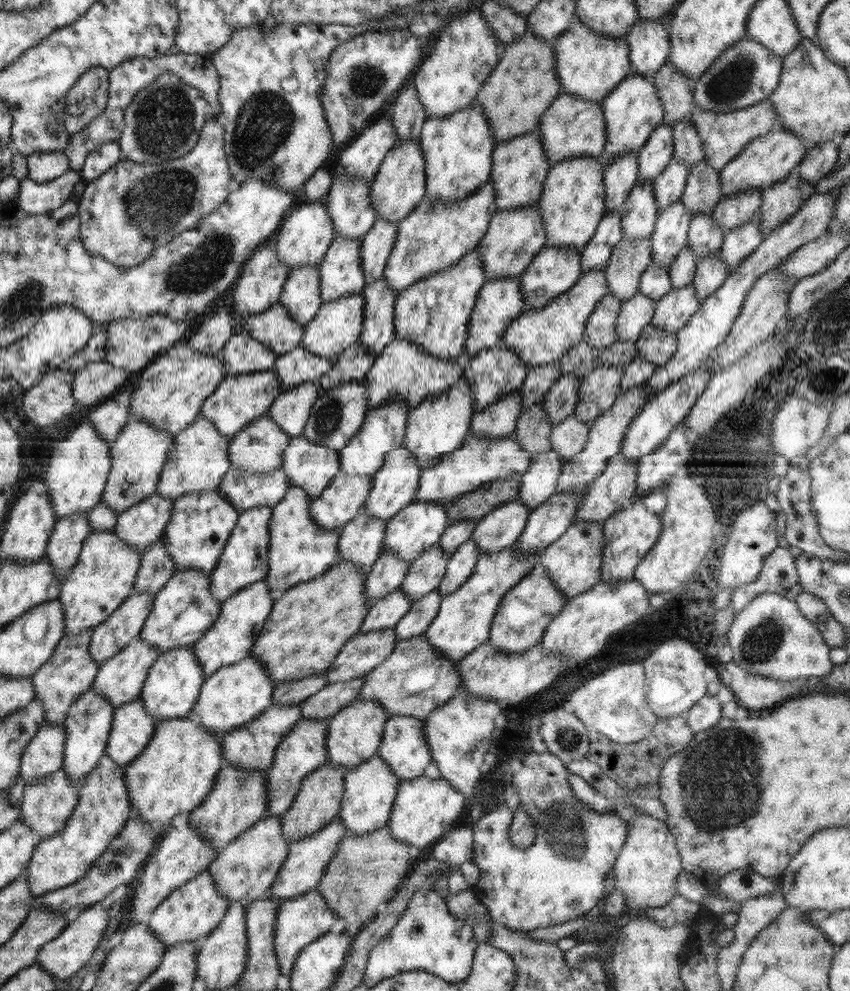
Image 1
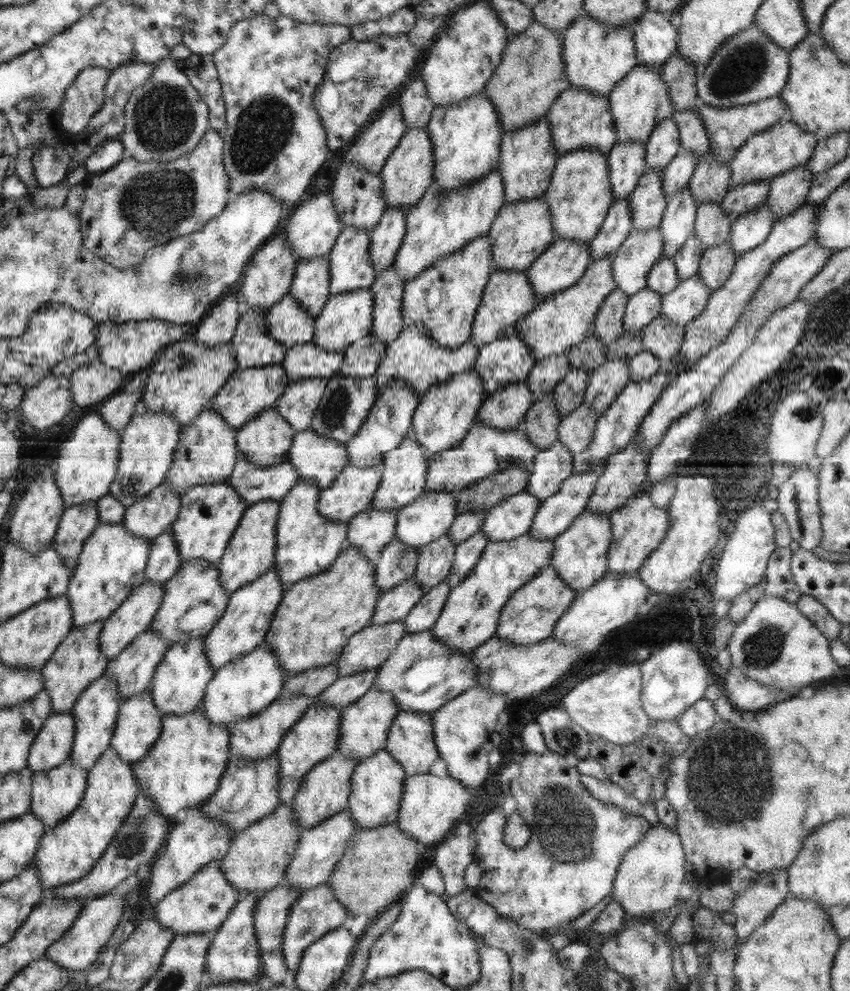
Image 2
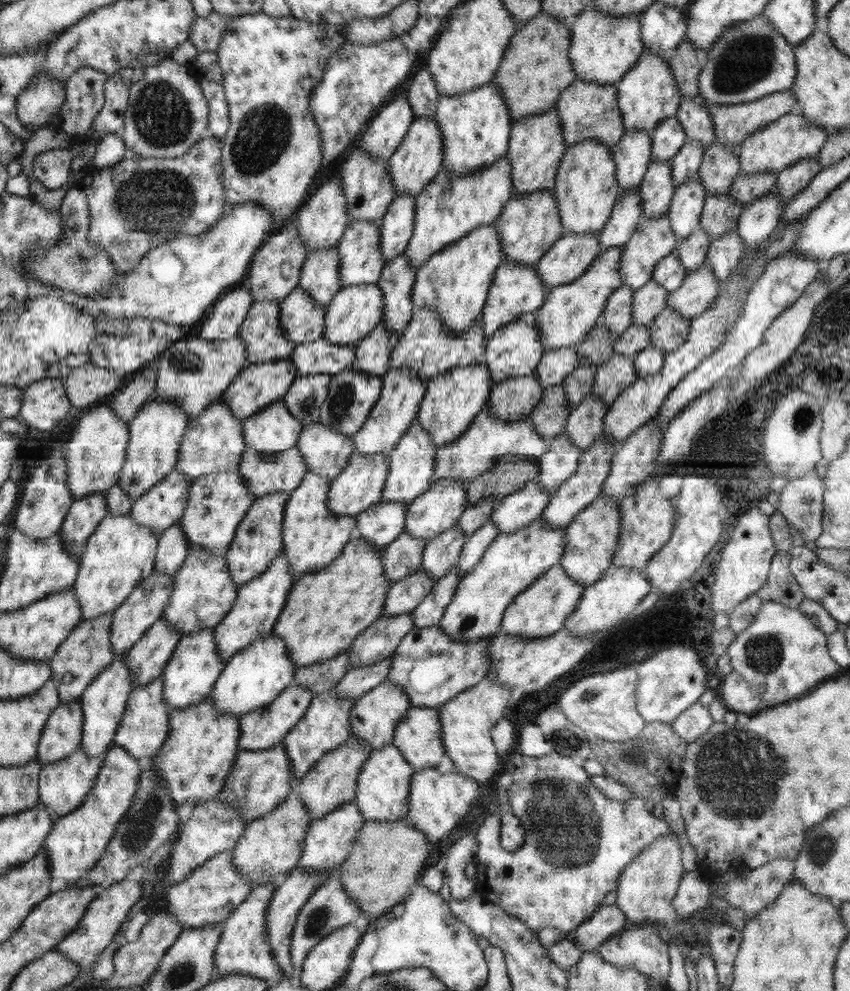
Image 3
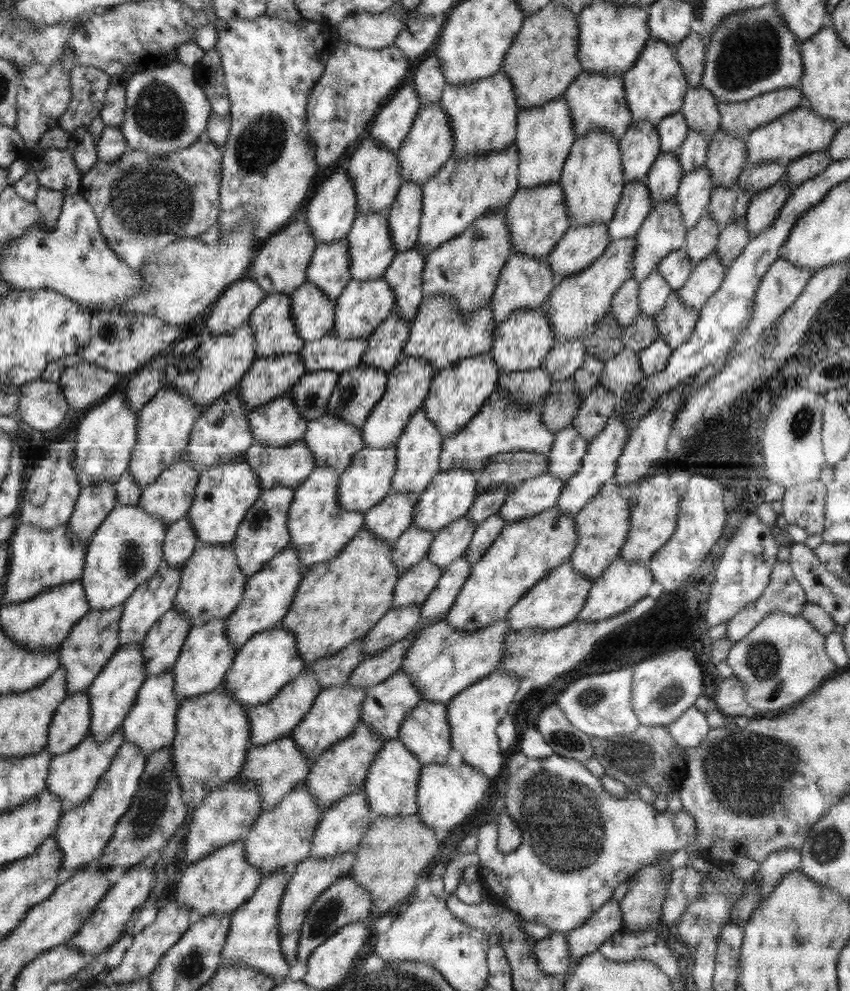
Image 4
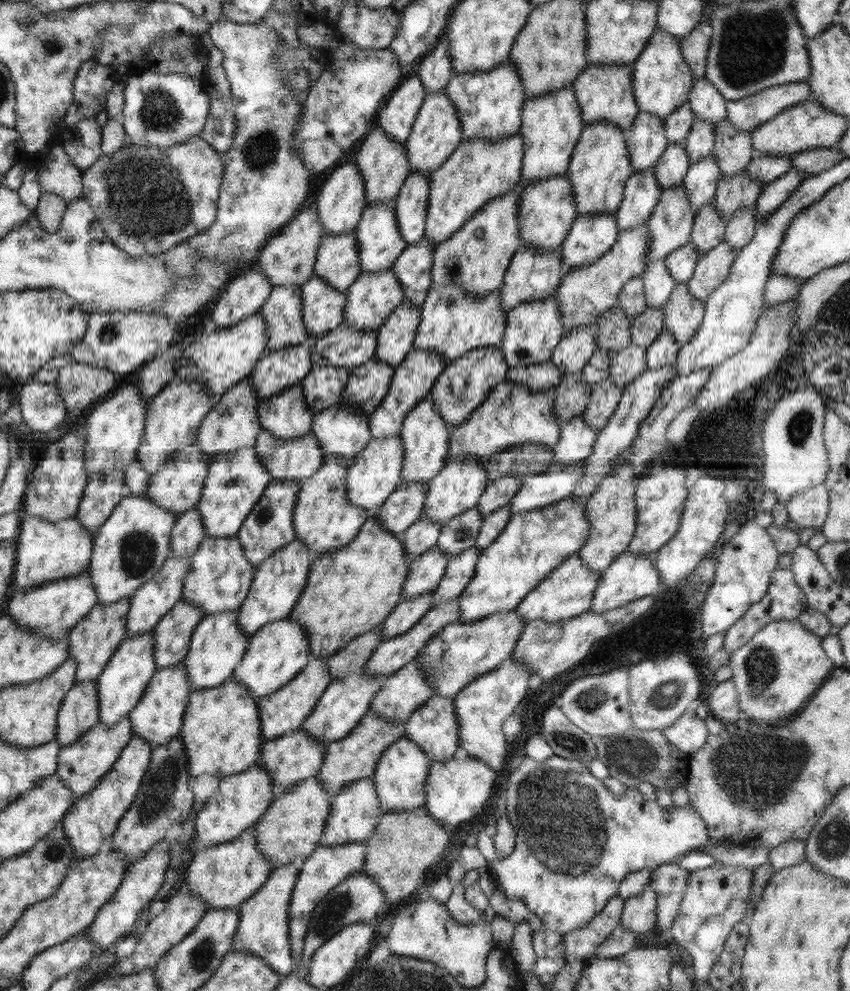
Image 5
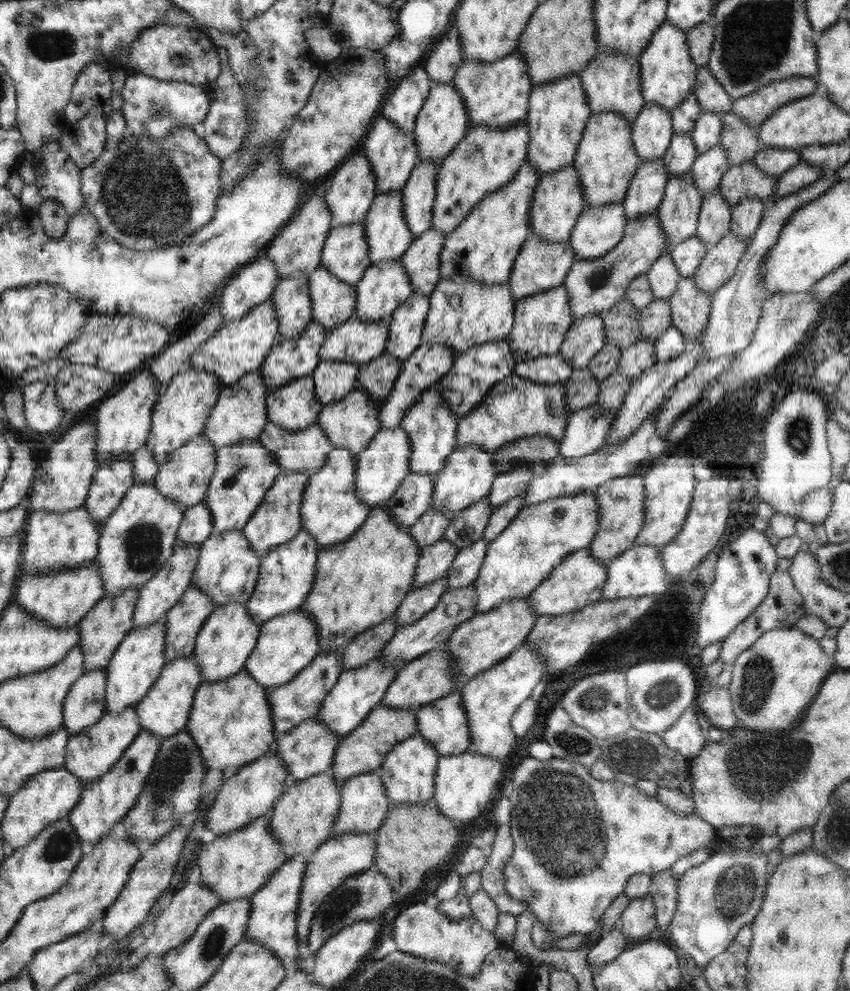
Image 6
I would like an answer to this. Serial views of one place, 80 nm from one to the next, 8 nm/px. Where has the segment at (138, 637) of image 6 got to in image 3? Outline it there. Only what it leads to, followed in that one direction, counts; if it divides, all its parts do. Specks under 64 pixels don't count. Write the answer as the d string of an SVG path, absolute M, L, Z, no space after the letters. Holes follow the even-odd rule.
M116 654L115 659L100 673L79 696L83 710L83 735L81 747L91 757L100 756L109 746L113 745L115 732L120 726L120 719L124 714L126 701L134 689L133 678L123 654Z

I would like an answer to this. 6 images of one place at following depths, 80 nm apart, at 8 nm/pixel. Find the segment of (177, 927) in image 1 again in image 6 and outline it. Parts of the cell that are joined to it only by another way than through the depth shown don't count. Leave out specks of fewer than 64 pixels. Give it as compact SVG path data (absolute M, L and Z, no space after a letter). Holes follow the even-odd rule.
M270 812L264 817L256 818L241 830L226 835L216 835L214 840L204 842L198 852L198 868L200 868L200 880L214 891L223 903L238 898L254 895L272 874L288 857L284 855L282 840L274 835L270 829Z

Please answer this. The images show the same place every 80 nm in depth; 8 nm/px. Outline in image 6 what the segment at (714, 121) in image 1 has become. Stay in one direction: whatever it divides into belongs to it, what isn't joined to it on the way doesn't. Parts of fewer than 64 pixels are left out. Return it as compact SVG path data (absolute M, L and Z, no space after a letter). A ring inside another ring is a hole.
M793 76L761 85L748 96L733 99L731 111L752 126L761 125L775 110L798 98L821 91L816 78Z

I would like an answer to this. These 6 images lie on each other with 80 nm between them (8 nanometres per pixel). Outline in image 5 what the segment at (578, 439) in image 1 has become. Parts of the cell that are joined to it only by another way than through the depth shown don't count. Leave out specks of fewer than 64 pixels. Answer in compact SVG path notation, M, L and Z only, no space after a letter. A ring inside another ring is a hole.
M610 378L598 382L592 387L590 401L583 411L586 423L592 429L600 431L606 427L608 420L618 408L618 403L621 402L624 387L618 387Z

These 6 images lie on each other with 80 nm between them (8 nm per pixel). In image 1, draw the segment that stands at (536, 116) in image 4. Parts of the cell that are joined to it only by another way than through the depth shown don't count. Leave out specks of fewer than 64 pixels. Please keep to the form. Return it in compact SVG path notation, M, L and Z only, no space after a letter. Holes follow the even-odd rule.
M537 127L532 132L516 136L513 140L500 142L494 147L492 168L489 180L496 193L497 212L511 209L518 210L523 206L533 206L538 201L546 180L548 169L552 166L544 155L540 131Z

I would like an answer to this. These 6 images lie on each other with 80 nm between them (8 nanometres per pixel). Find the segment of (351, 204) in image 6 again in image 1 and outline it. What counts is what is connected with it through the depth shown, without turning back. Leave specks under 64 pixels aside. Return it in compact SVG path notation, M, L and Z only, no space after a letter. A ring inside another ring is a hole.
M323 200L309 202L298 206L286 217L275 233L277 236L274 250L276 256L283 266L290 268L299 268L299 266L317 266L319 265L335 237L334 225L329 217L327 208Z

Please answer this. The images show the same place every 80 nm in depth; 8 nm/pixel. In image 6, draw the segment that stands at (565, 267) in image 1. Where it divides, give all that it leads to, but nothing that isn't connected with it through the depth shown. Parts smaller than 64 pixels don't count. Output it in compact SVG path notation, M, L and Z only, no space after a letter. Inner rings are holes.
M623 202L586 206L569 238L576 258L592 260L603 257L622 240L627 222Z

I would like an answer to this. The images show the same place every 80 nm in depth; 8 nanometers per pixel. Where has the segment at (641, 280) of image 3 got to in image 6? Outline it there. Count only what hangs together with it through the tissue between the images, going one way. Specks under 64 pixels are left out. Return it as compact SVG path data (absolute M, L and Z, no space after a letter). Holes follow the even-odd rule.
M691 172L668 179L657 219L667 234L670 250L695 234L702 201Z

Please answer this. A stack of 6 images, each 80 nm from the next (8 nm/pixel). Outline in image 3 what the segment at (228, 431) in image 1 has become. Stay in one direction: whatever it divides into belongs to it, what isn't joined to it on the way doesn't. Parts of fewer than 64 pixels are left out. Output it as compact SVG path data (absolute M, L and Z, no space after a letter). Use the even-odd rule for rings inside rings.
M289 359L261 364L248 364L232 380L232 384L228 386L228 389L218 401L225 402L230 407L230 411L234 413L236 419L244 420L252 417L258 411L262 411L269 404L282 400L297 377L296 366Z

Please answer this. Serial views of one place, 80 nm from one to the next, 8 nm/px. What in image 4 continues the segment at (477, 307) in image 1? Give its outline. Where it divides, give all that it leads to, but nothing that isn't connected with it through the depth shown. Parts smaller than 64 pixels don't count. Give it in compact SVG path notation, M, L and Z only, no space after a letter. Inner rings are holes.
M513 252L504 263L496 288L491 296L491 309L493 319L496 326L507 317L508 313L514 310L525 308L532 310L533 308L541 308L546 305L548 295L555 287L553 272L546 258L536 259L530 258L520 252Z

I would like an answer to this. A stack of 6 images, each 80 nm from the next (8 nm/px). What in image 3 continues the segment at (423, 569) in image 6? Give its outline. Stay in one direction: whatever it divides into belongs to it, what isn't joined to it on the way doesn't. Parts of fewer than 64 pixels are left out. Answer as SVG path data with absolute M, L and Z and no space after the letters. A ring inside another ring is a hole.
M420 568L416 573L392 583L386 593L381 616L411 613L429 594L435 582L436 580L429 578L425 570Z

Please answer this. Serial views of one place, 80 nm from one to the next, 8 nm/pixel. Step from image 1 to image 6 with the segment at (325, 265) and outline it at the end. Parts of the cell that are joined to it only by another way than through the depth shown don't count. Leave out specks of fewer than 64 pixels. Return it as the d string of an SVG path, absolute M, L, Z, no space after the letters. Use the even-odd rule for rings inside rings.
M401 190L376 194L363 220L363 225L369 248L370 264L372 265L401 257L411 245L411 242L416 239L408 228L408 223L403 213L403 196Z

